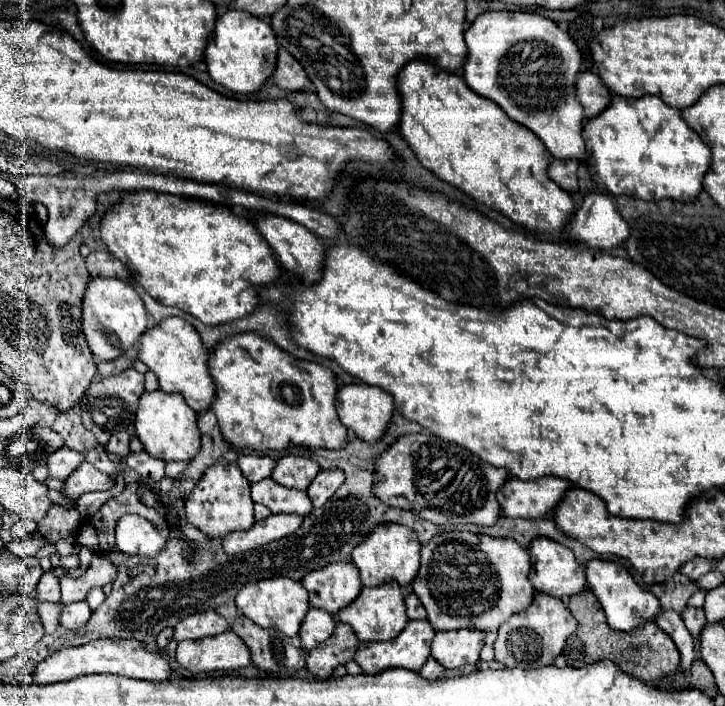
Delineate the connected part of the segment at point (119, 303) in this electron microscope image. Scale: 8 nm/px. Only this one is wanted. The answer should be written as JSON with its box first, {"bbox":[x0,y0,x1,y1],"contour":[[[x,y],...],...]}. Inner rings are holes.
{"bbox":[82,277,146,361],"contour":[[[90,277],[82,303],[82,327],[96,361],[112,361],[138,343],[146,331],[146,309],[136,289],[116,277]]]}

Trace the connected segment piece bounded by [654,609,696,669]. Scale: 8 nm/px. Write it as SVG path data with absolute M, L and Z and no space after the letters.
M668 609L668 611L662 611L660 615L656 615L654 623L656 623L664 633L668 633L668 635L672 637L672 641L676 643L676 647L678 647L678 651L680 651L680 665L682 665L684 669L688 669L696 655L694 655L694 639L692 639L692 635L690 635L690 631L686 629L682 617L680 617L676 611Z

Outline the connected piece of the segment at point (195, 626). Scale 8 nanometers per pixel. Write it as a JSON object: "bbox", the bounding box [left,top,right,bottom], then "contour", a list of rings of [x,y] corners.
{"bbox":[174,611,228,641],"contour":[[[202,611],[202,613],[194,613],[186,619],[182,619],[174,627],[174,639],[176,641],[204,639],[204,637],[220,635],[226,629],[228,629],[228,621],[224,617],[216,615],[216,611]]]}

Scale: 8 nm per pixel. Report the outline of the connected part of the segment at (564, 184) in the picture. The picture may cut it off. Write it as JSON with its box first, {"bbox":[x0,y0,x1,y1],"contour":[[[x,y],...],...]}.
{"bbox":[548,159,578,193],"contour":[[[552,159],[552,163],[548,165],[548,177],[554,179],[554,183],[558,183],[564,191],[572,193],[578,189],[578,161],[576,159]]]}

